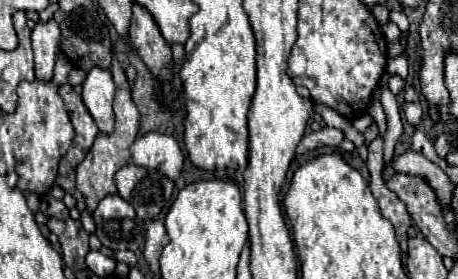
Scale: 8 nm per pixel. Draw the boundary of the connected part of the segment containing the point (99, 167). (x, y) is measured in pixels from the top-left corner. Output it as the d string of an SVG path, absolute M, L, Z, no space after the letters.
M114 59L112 67L110 67L112 75L114 75L114 83L116 83L116 99L114 99L114 115L116 115L116 127L112 135L98 135L92 149L88 151L88 155L84 157L84 161L76 167L76 189L84 195L86 207L90 213L94 213L98 201L102 201L106 195L116 193L116 183L114 183L114 173L130 163L130 145L134 143L136 135L138 135L138 109L132 103L130 97L130 85L126 81L126 75L120 67L120 63Z

